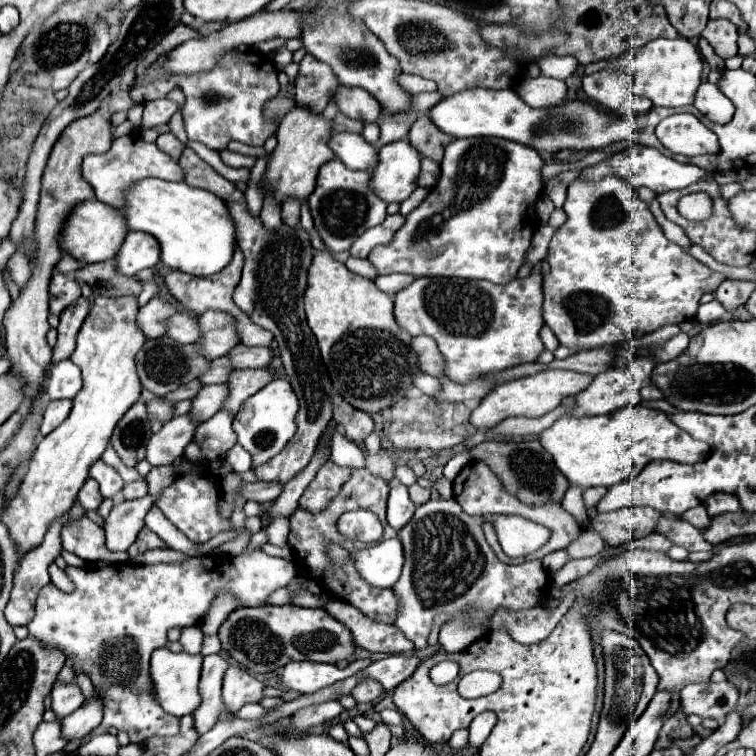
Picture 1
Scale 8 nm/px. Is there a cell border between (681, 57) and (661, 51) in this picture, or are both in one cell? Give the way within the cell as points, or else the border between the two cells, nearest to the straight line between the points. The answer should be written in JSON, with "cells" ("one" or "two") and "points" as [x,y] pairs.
{"cells":"one","points":[[664,61]]}

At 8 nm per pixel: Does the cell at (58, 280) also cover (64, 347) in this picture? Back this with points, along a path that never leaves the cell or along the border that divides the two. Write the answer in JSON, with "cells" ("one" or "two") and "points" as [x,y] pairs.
{"cells":"two","points":[[60,317],[61,312],[67,306],[70,306],[82,297]]}

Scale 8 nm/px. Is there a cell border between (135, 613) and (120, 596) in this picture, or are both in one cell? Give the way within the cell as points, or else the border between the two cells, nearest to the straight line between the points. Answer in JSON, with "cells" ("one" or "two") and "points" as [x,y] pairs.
{"cells":"one","points":[[120,618]]}

